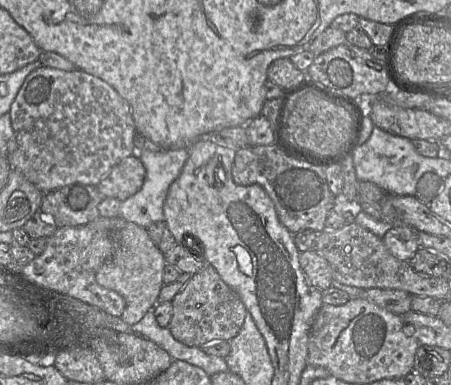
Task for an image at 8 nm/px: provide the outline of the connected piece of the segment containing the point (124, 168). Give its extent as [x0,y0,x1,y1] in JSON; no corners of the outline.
[96,155,145,201]

